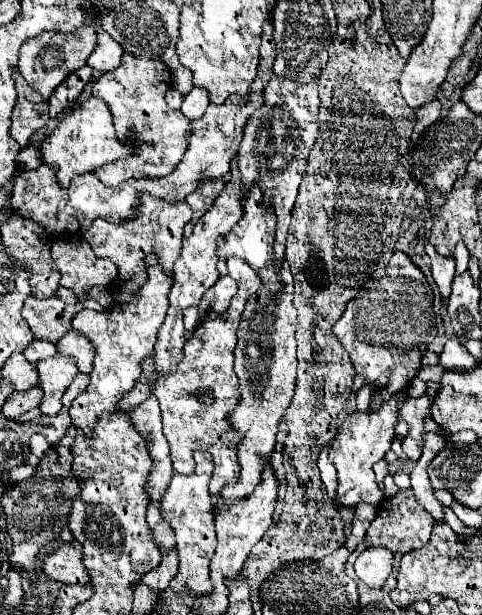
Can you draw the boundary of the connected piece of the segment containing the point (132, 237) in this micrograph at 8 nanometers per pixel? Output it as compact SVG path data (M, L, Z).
M142 194L140 196L140 206L136 208L134 216L122 224L112 224L104 218L96 218L92 226L86 230L86 240L92 246L96 256L106 256L118 266L118 278L112 282L110 292L114 294L114 302L122 304L122 300L128 300L134 292L142 286L146 278L146 266L144 266L144 256L156 252L158 262L162 264L168 274L172 274L172 266L176 258L180 256L182 250L182 230L192 218L192 208L186 202L166 202L162 198Z

